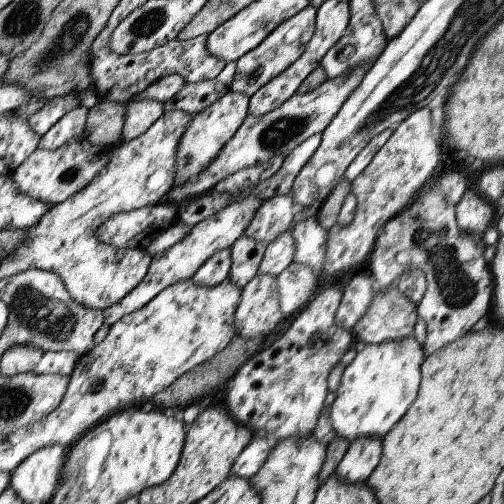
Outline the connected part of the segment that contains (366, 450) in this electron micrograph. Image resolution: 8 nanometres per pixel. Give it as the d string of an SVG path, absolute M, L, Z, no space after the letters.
M380 437L355 438L336 467L336 476L347 483L366 482L378 466L382 451L383 439Z

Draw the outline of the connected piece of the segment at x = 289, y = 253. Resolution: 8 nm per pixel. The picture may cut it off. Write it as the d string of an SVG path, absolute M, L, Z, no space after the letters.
M292 231L283 232L278 238L266 245L267 247L259 266L259 273L278 276L293 263L295 240Z

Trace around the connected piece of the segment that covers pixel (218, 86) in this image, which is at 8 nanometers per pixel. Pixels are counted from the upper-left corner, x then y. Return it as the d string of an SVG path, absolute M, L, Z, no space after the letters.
M230 61L225 64L222 72L217 74L216 78L186 83L178 94L163 104L165 110L182 111L195 115L208 108L230 90L236 67L236 61Z

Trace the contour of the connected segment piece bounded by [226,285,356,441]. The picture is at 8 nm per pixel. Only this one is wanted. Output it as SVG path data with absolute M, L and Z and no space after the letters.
M329 285L320 290L319 294L315 294L314 298L296 315L292 324L290 324L290 328L284 332L284 335L281 338L278 338L272 346L270 346L266 350L262 350L262 352L258 352L256 356L252 356L242 368L238 369L238 372L233 376L233 378L228 382L227 388L227 406L228 412L231 412L231 415L238 421L241 422L244 426L254 430L254 433L258 433L261 430L263 432L274 432L274 436L276 436L277 440L290 438L290 437L305 437L310 436L314 432L314 428L316 428L316 422L318 422L318 417L320 416L320 410L324 406L324 399L328 394L326 380L328 378L328 374L338 362L340 362L340 358L342 358L343 354L346 354L346 351L352 347L352 345L356 342L355 336L351 331L344 330L340 328L335 323L335 314L338 310L343 292L338 289L337 285Z

